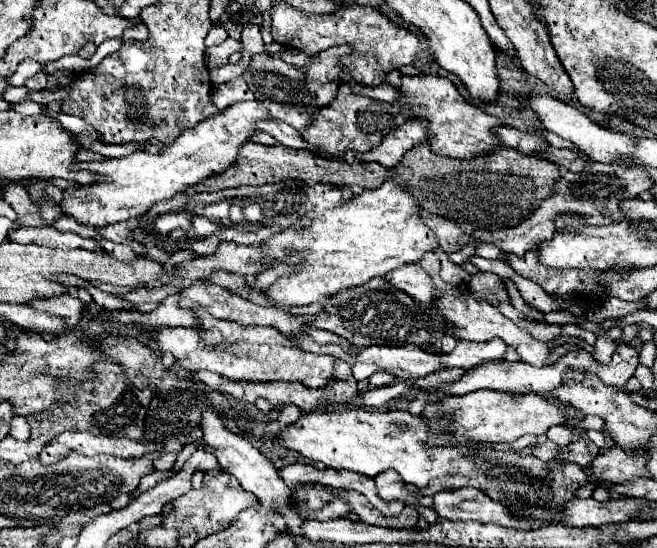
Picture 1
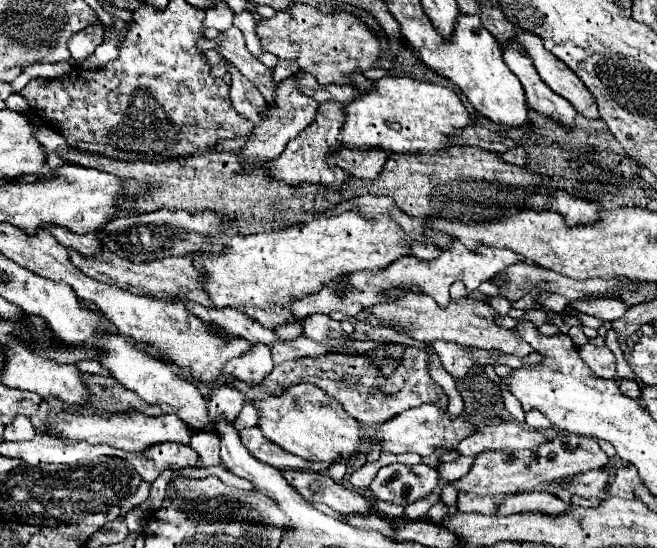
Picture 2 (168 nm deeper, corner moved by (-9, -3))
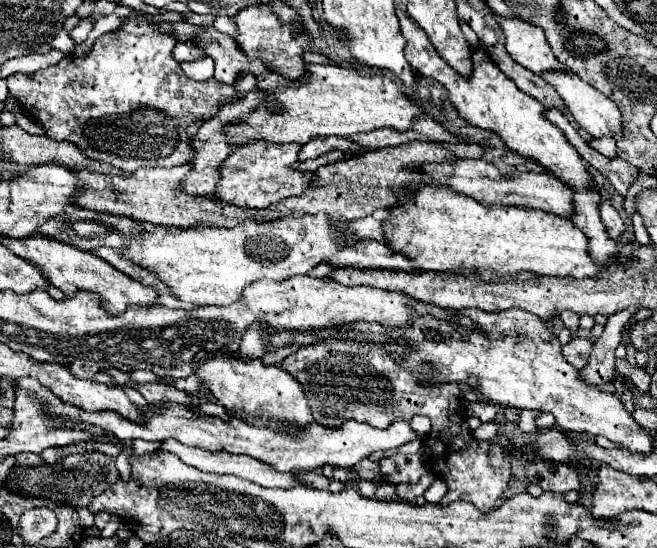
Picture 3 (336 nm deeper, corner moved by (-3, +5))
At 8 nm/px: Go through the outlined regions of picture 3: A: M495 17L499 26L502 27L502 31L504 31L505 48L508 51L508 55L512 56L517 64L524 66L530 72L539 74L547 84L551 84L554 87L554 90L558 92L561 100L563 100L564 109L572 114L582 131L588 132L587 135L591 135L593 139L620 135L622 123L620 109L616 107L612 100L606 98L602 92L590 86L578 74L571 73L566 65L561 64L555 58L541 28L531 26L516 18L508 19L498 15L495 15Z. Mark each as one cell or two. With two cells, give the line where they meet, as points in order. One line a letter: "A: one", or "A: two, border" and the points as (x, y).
A: two, border (570, 73), (563, 70), (547, 69), (539, 74)

